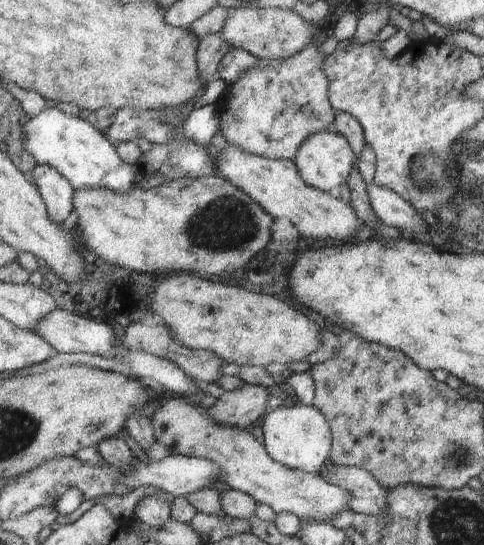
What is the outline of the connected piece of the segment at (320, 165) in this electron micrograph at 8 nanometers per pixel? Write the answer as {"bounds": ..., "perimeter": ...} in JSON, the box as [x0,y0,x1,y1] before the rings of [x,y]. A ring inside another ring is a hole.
{"bounds":[292,129,354,192],"perimeter":[[[332,129],[323,132],[312,133],[295,150],[292,164],[298,171],[298,176],[303,183],[322,192],[329,191],[332,187],[341,186],[354,160],[353,152],[345,138]]]}

